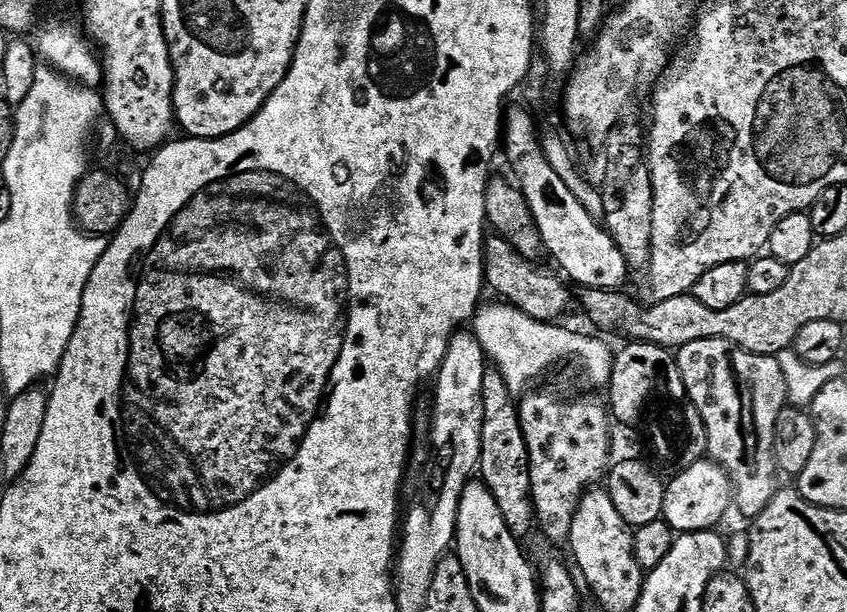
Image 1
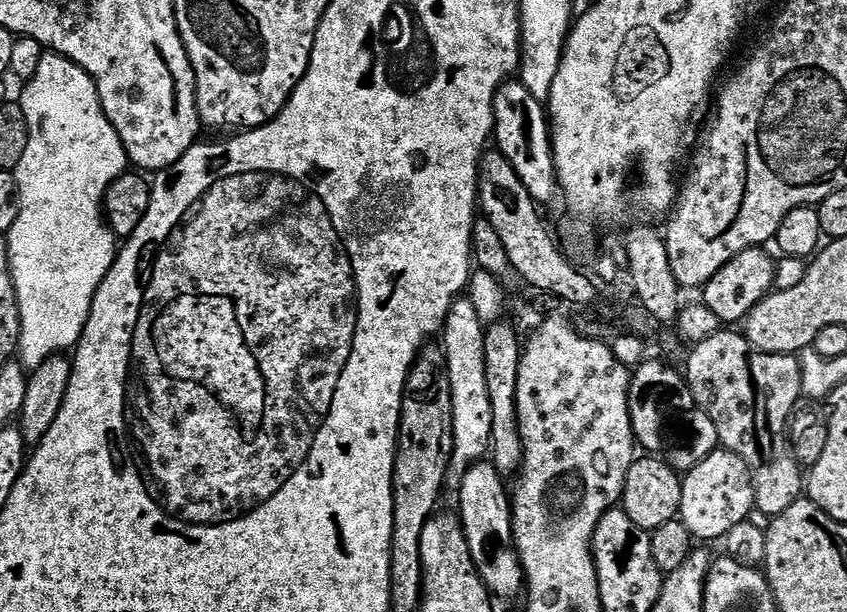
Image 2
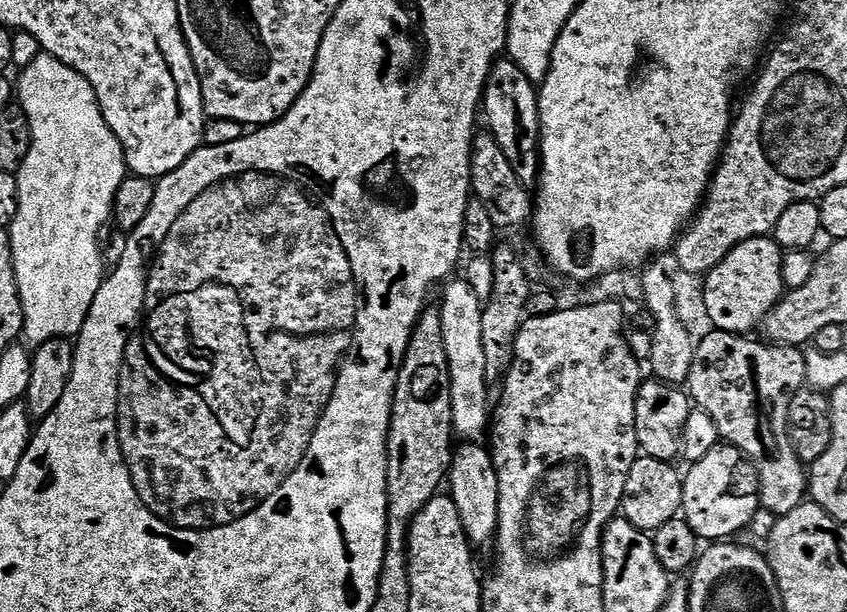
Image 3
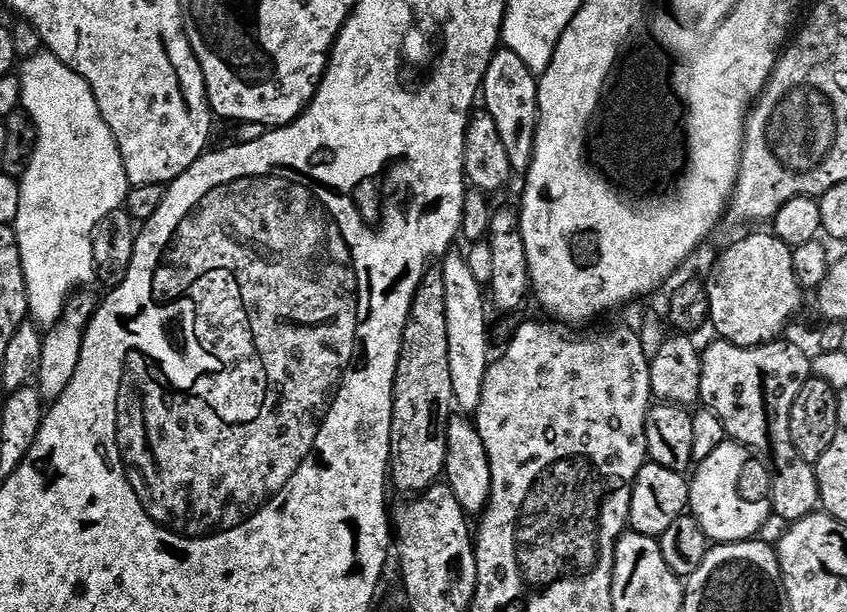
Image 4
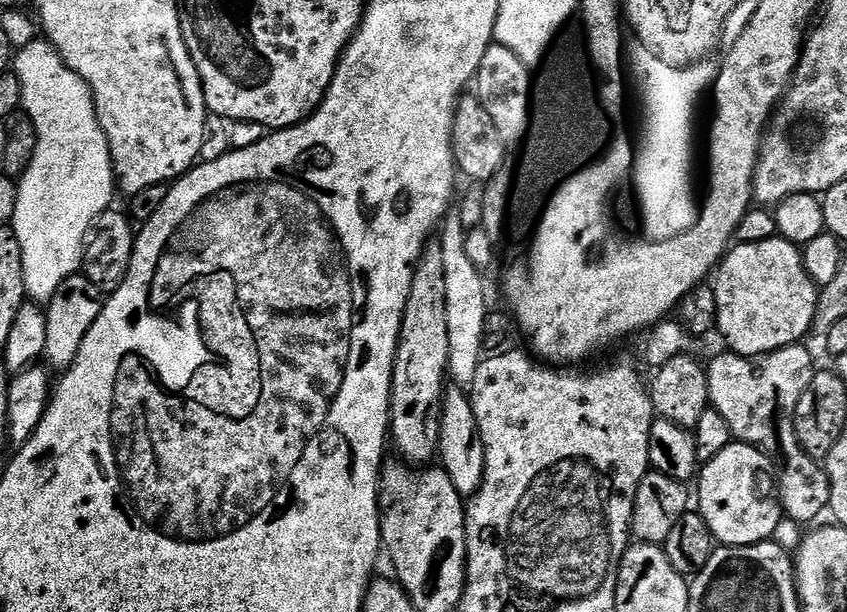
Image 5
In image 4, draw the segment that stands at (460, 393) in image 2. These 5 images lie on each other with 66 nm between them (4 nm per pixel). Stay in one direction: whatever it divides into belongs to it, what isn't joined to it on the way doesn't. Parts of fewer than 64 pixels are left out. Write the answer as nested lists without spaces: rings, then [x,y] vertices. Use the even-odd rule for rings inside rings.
[[[455,250],[449,251],[441,261],[444,278],[444,312],[448,339],[448,367],[457,409],[464,414],[474,414],[481,402],[482,382],[490,363],[486,342],[486,310],[488,306],[483,287],[468,268],[465,257]]]

